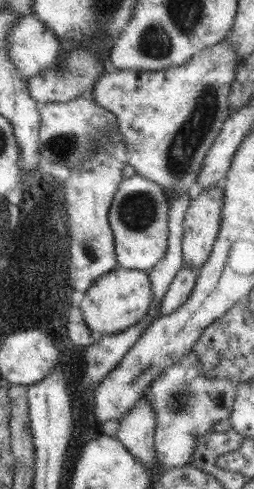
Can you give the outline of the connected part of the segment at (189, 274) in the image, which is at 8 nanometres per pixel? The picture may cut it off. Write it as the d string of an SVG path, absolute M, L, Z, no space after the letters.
M183 265L180 268L162 298L159 307L162 316L174 313L190 297L197 280L198 269L191 265Z

